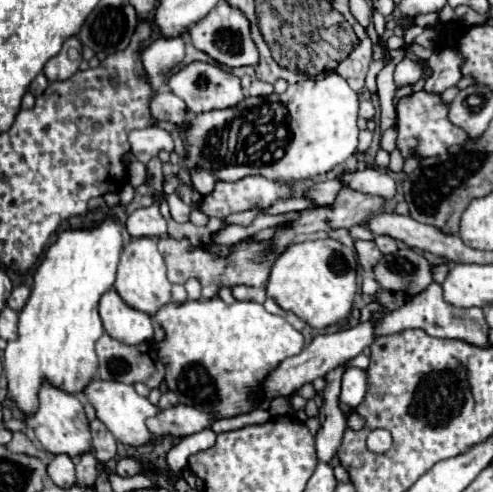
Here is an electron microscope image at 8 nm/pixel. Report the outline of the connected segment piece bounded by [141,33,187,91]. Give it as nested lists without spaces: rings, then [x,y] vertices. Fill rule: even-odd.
[[[181,33],[177,37],[161,35],[153,43],[149,43],[149,47],[143,51],[141,59],[143,59],[145,75],[147,75],[153,91],[157,91],[163,85],[163,81],[167,79],[167,73],[183,61],[185,39],[187,39],[187,33]]]

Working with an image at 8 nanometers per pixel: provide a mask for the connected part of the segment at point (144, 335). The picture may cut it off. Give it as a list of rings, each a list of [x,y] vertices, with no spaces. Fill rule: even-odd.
[[[115,289],[107,291],[101,297],[99,315],[109,337],[125,341],[125,345],[139,345],[141,341],[153,339],[151,317],[143,311],[125,305]]]

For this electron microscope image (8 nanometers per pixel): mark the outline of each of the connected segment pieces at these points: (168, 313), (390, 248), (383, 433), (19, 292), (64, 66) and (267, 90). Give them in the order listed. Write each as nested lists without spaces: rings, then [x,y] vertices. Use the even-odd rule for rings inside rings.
[[[219,297],[187,301],[183,305],[165,305],[159,309],[155,319],[165,327],[165,341],[157,343],[159,359],[165,365],[165,379],[169,389],[179,397],[179,403],[211,413],[219,419],[237,417],[259,407],[263,399],[263,383],[277,369],[277,365],[303,351],[305,337],[289,325],[281,315],[271,315],[263,305],[253,301],[235,301],[233,305],[223,303]]]
[[[375,237],[375,245],[379,247],[379,251],[383,255],[389,255],[389,253],[397,251],[397,241],[393,237]]]
[[[375,429],[369,432],[367,447],[375,454],[383,454],[391,447],[391,435],[385,429]]]
[[[19,285],[19,287],[15,287],[13,289],[13,293],[11,293],[11,297],[7,299],[7,305],[13,309],[13,311],[21,311],[23,307],[25,307],[25,303],[27,303],[27,299],[29,299],[29,287],[25,287],[25,285]]]
[[[71,37],[65,41],[59,55],[47,61],[43,73],[49,81],[63,81],[69,79],[79,69],[79,63],[81,63],[81,43],[75,37]],[[73,51],[77,51],[77,55]]]
[[[253,79],[251,87],[249,87],[249,95],[251,97],[267,97],[273,93],[273,85],[271,83],[263,83],[259,79]]]

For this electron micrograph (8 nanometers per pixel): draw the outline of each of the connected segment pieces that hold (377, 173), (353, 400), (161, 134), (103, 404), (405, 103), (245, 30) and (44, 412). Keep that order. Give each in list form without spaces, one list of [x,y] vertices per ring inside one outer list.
[[[363,169],[363,171],[347,171],[341,175],[341,181],[355,191],[367,195],[379,195],[383,199],[391,199],[395,195],[395,181],[383,169]]]
[[[347,369],[345,377],[341,379],[341,403],[347,403],[349,407],[357,407],[367,391],[367,373],[363,369]]]
[[[149,125],[145,129],[131,131],[129,143],[131,143],[131,153],[137,157],[137,161],[141,161],[145,165],[159,151],[167,151],[167,153],[173,151],[171,135],[165,129],[157,127],[157,125]]]
[[[91,381],[91,385],[85,389],[87,399],[91,401],[91,405],[97,411],[97,419],[103,421],[107,425],[107,429],[113,433],[113,437],[117,441],[121,441],[123,445],[133,445],[133,447],[141,447],[145,443],[155,441],[157,437],[147,429],[145,421],[149,417],[155,417],[159,413],[159,405],[153,405],[147,397],[137,395],[137,391],[133,389],[133,385],[125,385],[119,381]]]
[[[417,91],[407,97],[401,97],[397,101],[395,111],[397,111],[397,123],[395,123],[397,149],[401,151],[403,159],[409,159],[415,155],[417,157],[435,157],[435,155],[445,153],[453,145],[463,145],[463,143],[475,141],[461,127],[457,127],[449,121],[449,105],[443,103],[441,95],[437,95],[437,93]]]
[[[221,1],[219,5],[215,5],[207,17],[203,17],[199,23],[195,23],[189,29],[189,35],[191,35],[191,43],[199,51],[205,51],[211,59],[215,59],[221,65],[243,67],[243,65],[257,65],[259,61],[257,47],[249,35],[249,21],[239,9],[233,9],[227,1]]]
[[[45,385],[39,393],[39,409],[33,417],[27,419],[27,427],[35,431],[35,439],[41,443],[41,447],[53,455],[69,455],[71,459],[75,455],[89,453],[93,449],[91,445],[91,431],[89,421],[85,415],[85,409],[81,401],[75,395],[69,395],[61,389]]]

